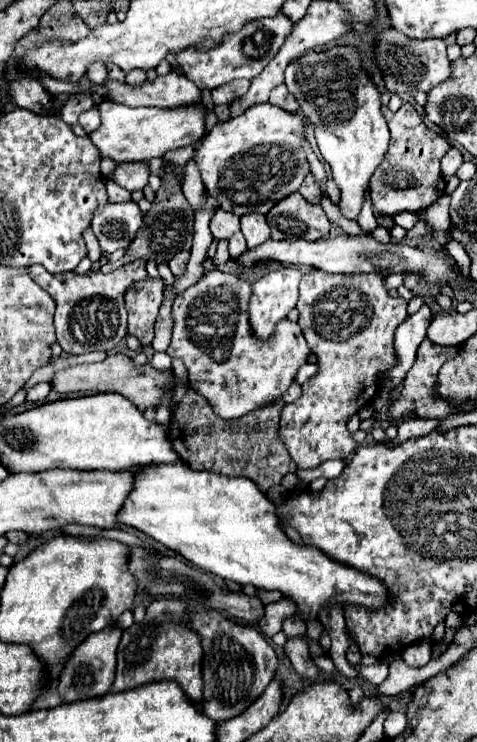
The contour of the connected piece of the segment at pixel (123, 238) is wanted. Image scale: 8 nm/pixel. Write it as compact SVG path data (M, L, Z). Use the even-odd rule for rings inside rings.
M107 202L103 208L99 206L91 220L91 230L95 232L101 250L111 254L117 248L127 248L131 240L135 238L135 232L139 230L143 222L143 214L135 202ZM117 226L123 226L123 234L117 230Z

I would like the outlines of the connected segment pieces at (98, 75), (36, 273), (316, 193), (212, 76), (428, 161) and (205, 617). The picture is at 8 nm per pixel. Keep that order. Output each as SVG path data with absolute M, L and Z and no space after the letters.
M91 62L87 66L87 76L93 80L93 84L105 82L105 74L107 74L107 68L103 62Z
M133 260L129 264L123 264L121 268L103 274L103 272L63 272L63 274L49 274L43 266L33 264L27 268L29 276L47 290L53 300L57 302L55 310L55 330L57 330L57 342L61 344L63 352L67 354L85 354L93 350L113 350L127 334L127 310L123 304L125 290L137 282L145 280L145 260Z
M309 174L309 176L303 180L299 192L301 192L303 198L307 198L311 204L321 204L321 188L319 188L319 184L317 184L317 180L315 180L313 174Z
M279 12L277 16L271 16L271 18L251 20L239 32L225 34L217 48L211 48L211 50L199 50L197 46L183 48L183 52L177 54L177 64L181 66L183 74L189 80L193 80L199 88L213 90L217 86L223 86L223 84L235 80L235 78L253 80L271 62L271 58L279 52L279 48L287 40L287 36L293 32L293 26L295 24L291 22L291 18L287 20L287 16L283 12Z
M403 104L397 112L383 108L383 116L391 130L391 142L383 162L377 166L369 182L373 210L375 214L385 216L395 216L403 210L407 212L425 210L445 190L445 178L439 170L439 162L443 154L451 148L451 144L443 136L433 132L411 104Z
M219 610L193 612L189 616L189 626L199 632L203 644L203 712L217 722L239 716L259 698L259 694L275 676L277 656L273 646L257 628L235 624L227 620Z

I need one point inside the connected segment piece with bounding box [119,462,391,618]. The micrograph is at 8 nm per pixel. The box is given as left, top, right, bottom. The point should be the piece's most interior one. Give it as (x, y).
(227, 526)

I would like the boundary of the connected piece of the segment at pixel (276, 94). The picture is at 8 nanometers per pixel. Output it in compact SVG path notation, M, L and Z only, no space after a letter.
M285 84L277 86L277 88L271 92L269 102L271 102L273 106L283 108L285 112L299 112L299 104L297 104L297 100L295 100L295 98L293 98L293 96L287 92Z

